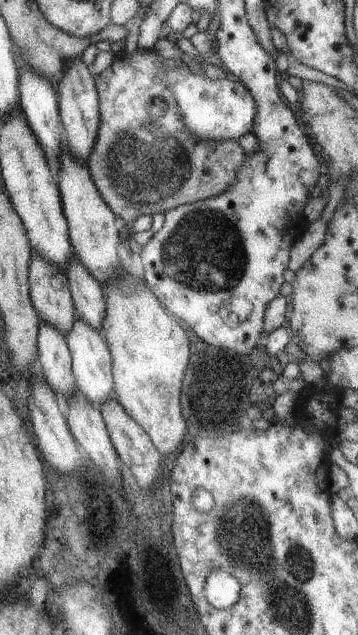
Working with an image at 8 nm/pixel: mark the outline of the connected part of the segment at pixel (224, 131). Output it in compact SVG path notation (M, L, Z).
M186 64L165 71L164 80L176 97L185 125L192 134L197 136L197 141L200 139L207 141L232 139L238 141L240 136L251 132L256 116L256 103L252 93L240 81L234 82L228 79L215 81L210 77L194 75Z

